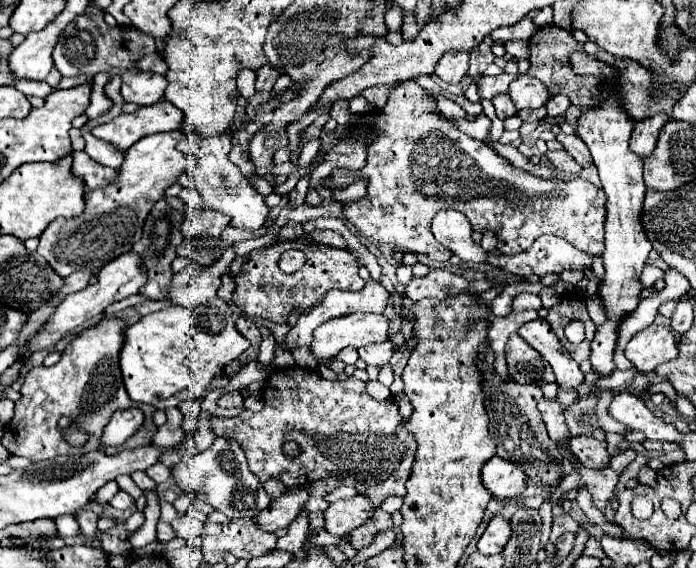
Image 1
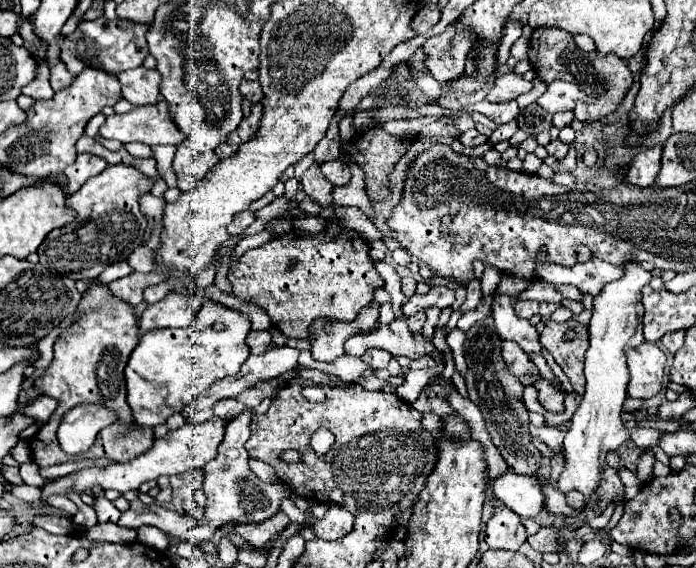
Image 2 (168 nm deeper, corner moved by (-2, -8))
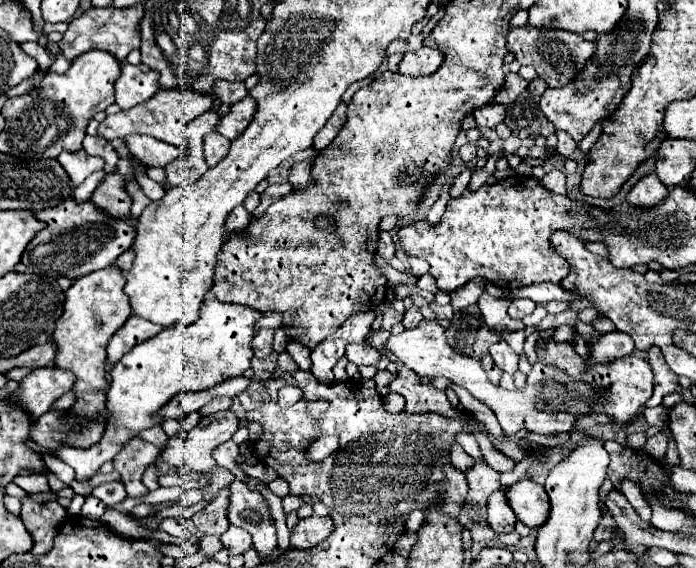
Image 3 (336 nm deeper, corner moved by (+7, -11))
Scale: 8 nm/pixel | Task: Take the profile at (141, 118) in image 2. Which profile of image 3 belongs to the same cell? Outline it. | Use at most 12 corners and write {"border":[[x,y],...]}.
{"border":[[160,90],[106,116],[106,140],[148,134],[184,150],[184,128],[212,100]]}

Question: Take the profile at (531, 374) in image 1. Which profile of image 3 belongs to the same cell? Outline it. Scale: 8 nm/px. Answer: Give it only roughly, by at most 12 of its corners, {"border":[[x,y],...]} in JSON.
{"border":[[504,340],[490,348],[494,364],[504,372],[518,370],[518,356]]}

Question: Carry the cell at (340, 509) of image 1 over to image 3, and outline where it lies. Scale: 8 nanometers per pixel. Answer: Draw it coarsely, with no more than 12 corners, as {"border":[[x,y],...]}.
{"border":[[330,516],[296,524],[292,548],[312,548],[334,530]]}

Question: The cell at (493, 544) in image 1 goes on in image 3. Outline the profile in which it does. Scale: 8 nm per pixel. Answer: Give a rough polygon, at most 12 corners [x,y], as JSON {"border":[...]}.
{"border":[[504,490],[488,498],[486,520],[498,536],[514,532]]}

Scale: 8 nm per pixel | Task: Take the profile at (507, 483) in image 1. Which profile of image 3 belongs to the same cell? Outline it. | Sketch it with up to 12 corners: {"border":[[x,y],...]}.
{"border":[[524,478],[506,488],[520,522],[538,528],[548,518],[544,486]]}

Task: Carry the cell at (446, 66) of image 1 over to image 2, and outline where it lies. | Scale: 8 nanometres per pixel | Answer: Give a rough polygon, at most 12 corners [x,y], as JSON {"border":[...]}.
{"border":[[453,23],[425,41],[425,67],[439,83],[463,75],[469,33]]}

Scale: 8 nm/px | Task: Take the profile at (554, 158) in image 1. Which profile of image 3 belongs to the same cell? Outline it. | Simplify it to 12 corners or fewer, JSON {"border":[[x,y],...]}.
{"border":[[556,130],[558,154],[568,158],[576,142],[568,132]]}

